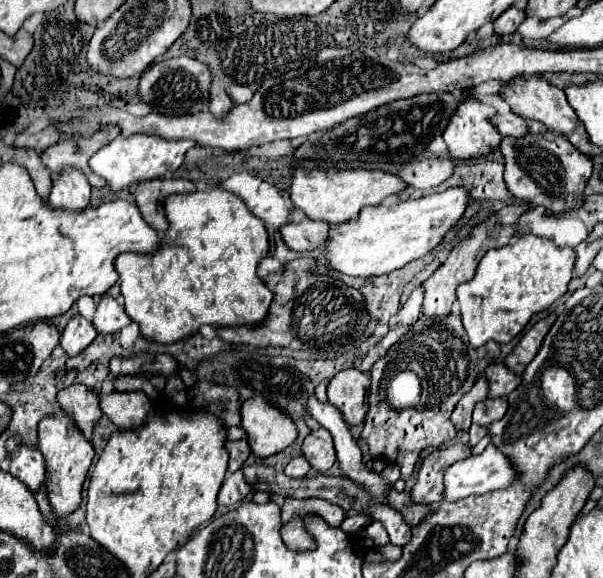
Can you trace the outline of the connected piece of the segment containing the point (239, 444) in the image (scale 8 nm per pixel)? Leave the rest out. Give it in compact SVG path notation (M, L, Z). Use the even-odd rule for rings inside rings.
M241 439L241 441L225 441L225 449L227 449L227 453L229 453L229 471L233 473L233 471L237 471L237 469L241 469L241 465L243 465L243 461L251 455L251 451L249 451L249 445L247 445L247 441L245 439Z

